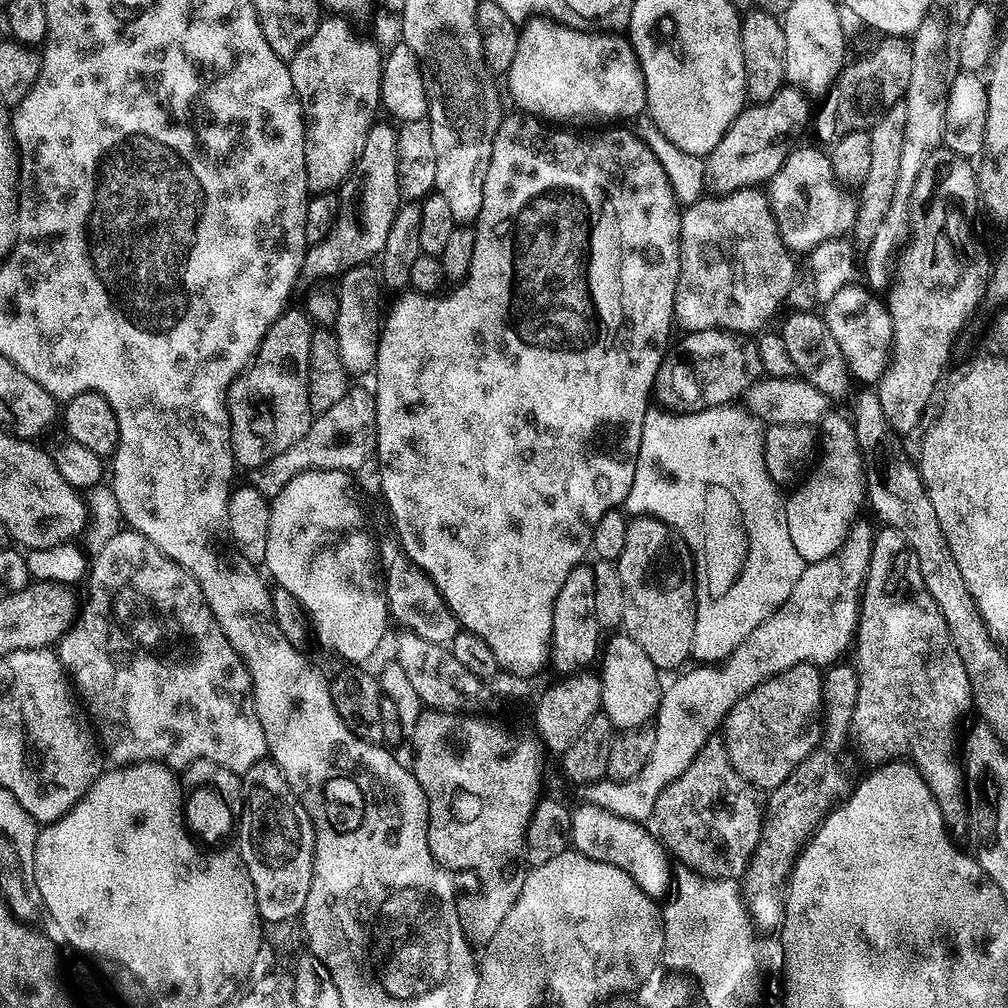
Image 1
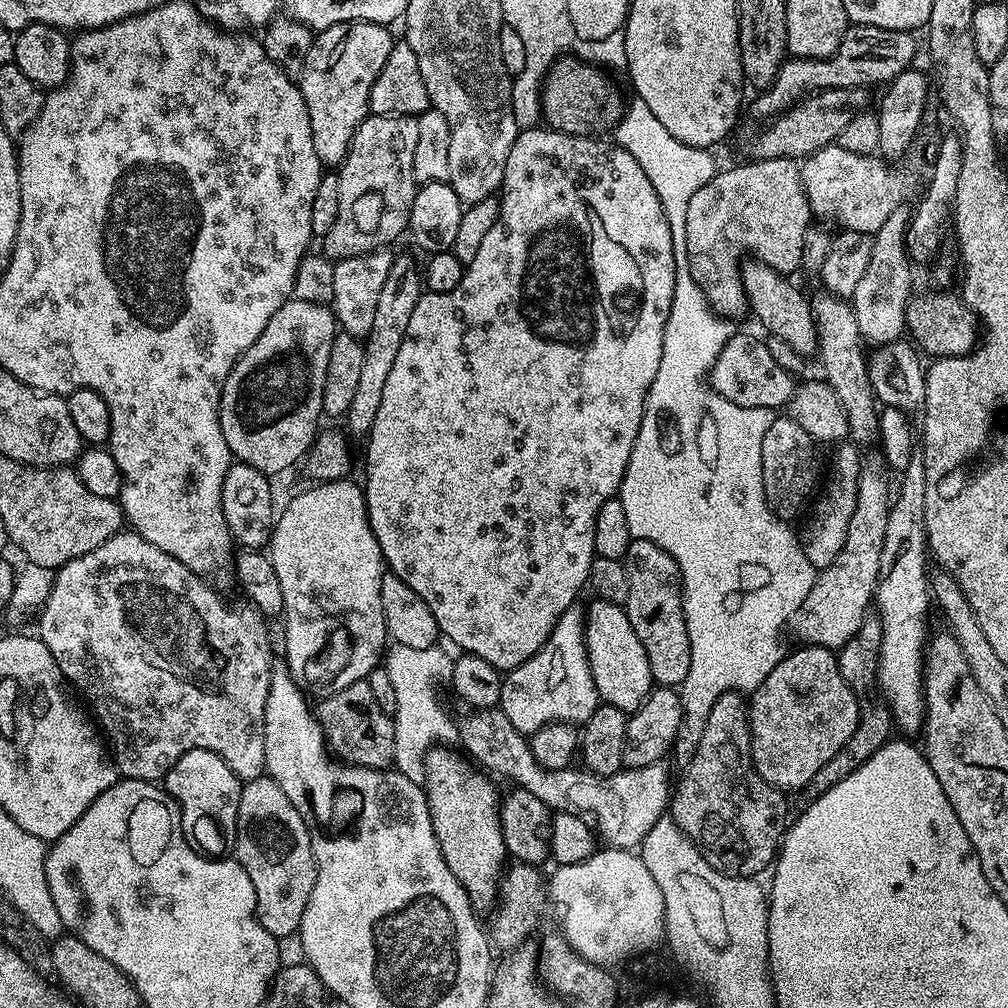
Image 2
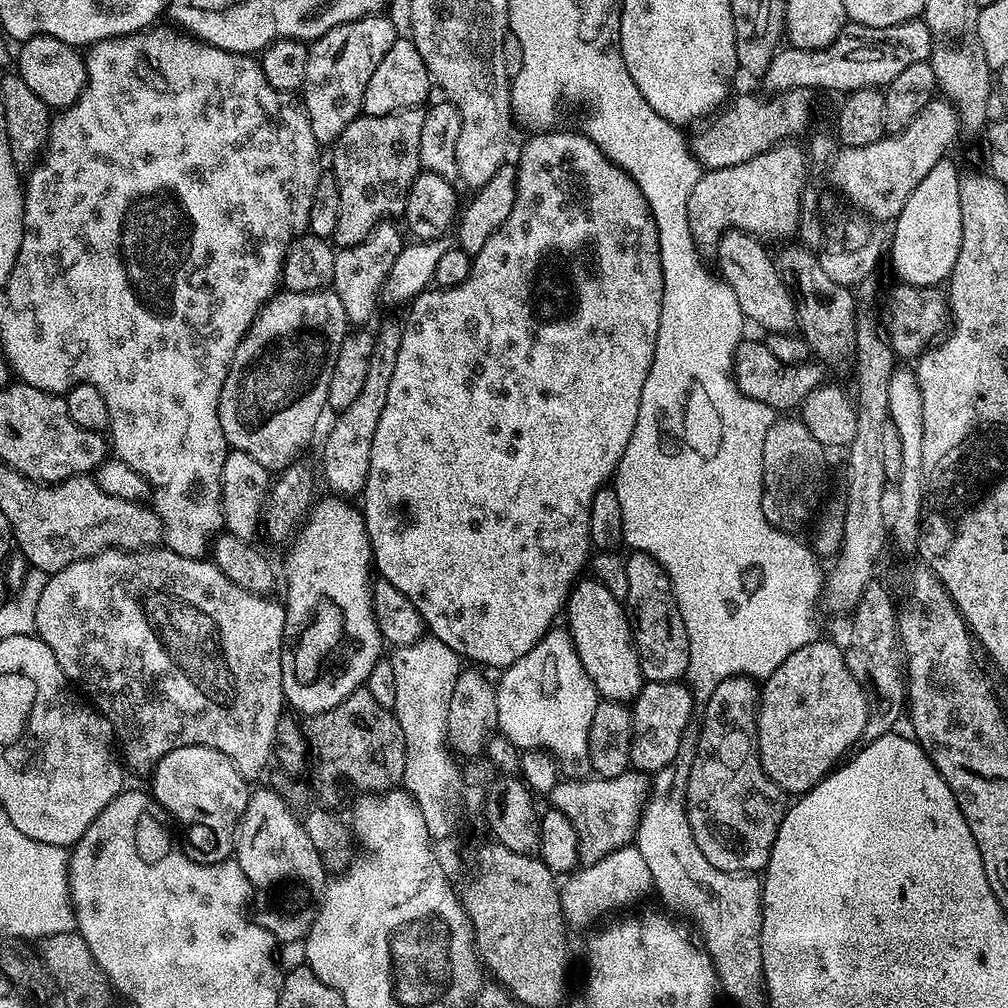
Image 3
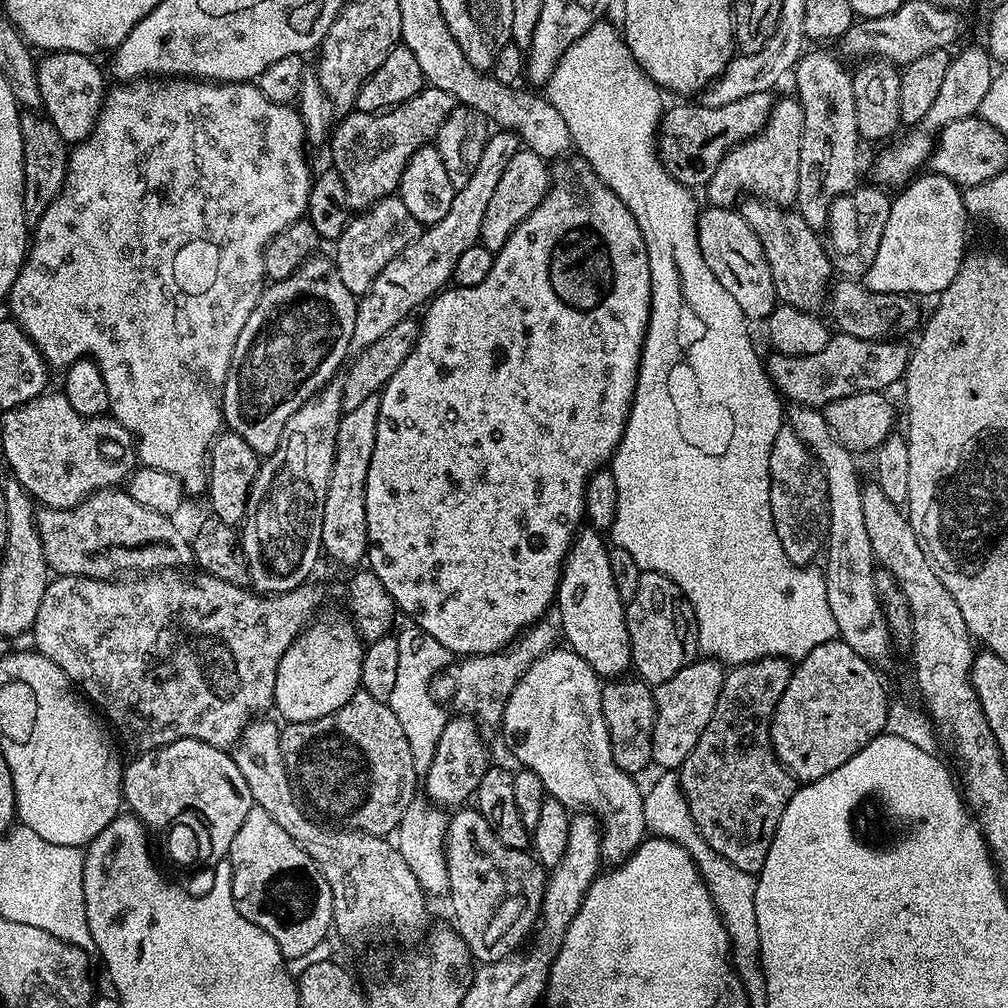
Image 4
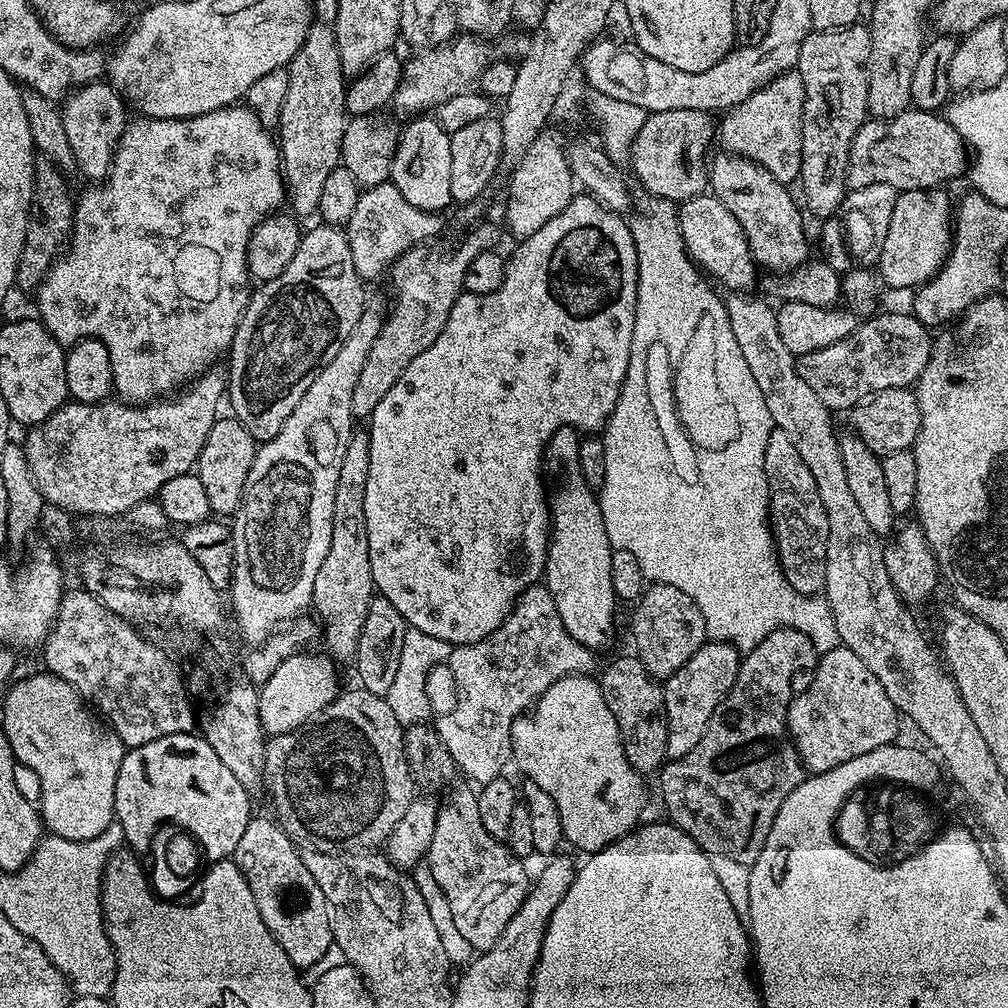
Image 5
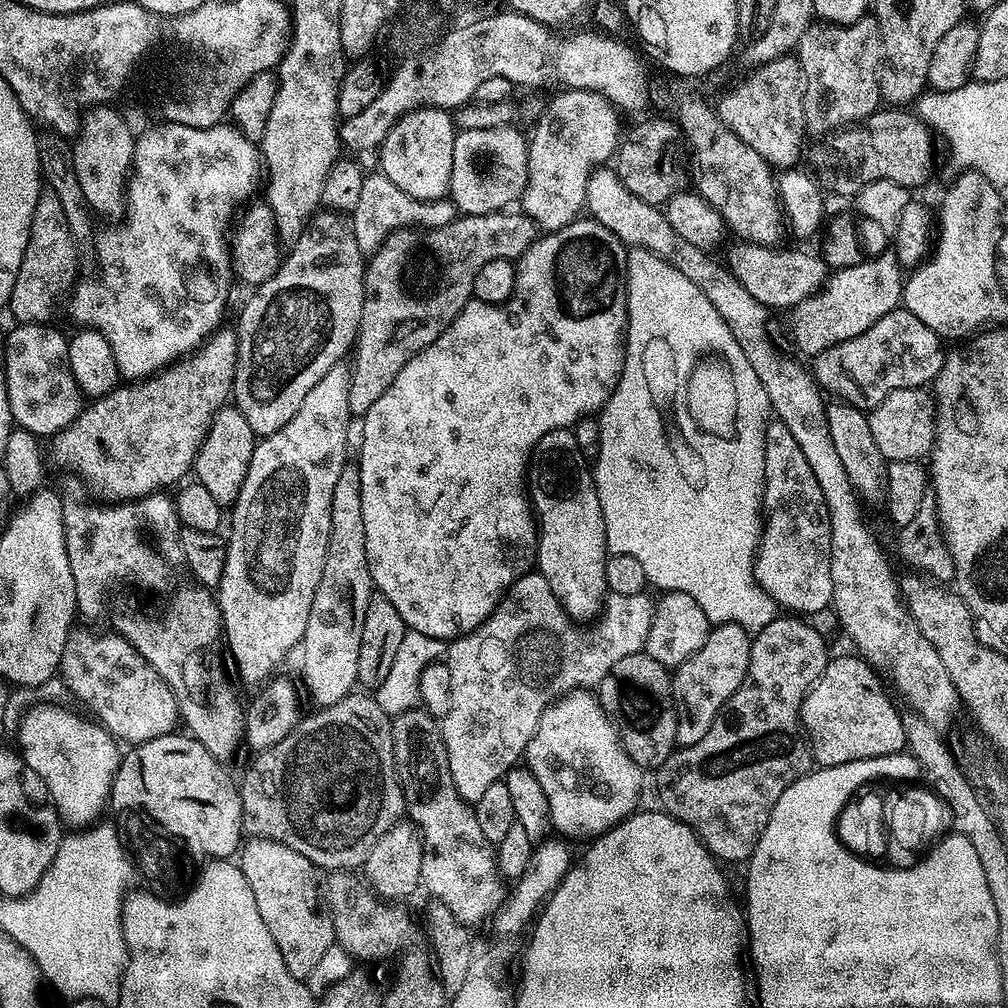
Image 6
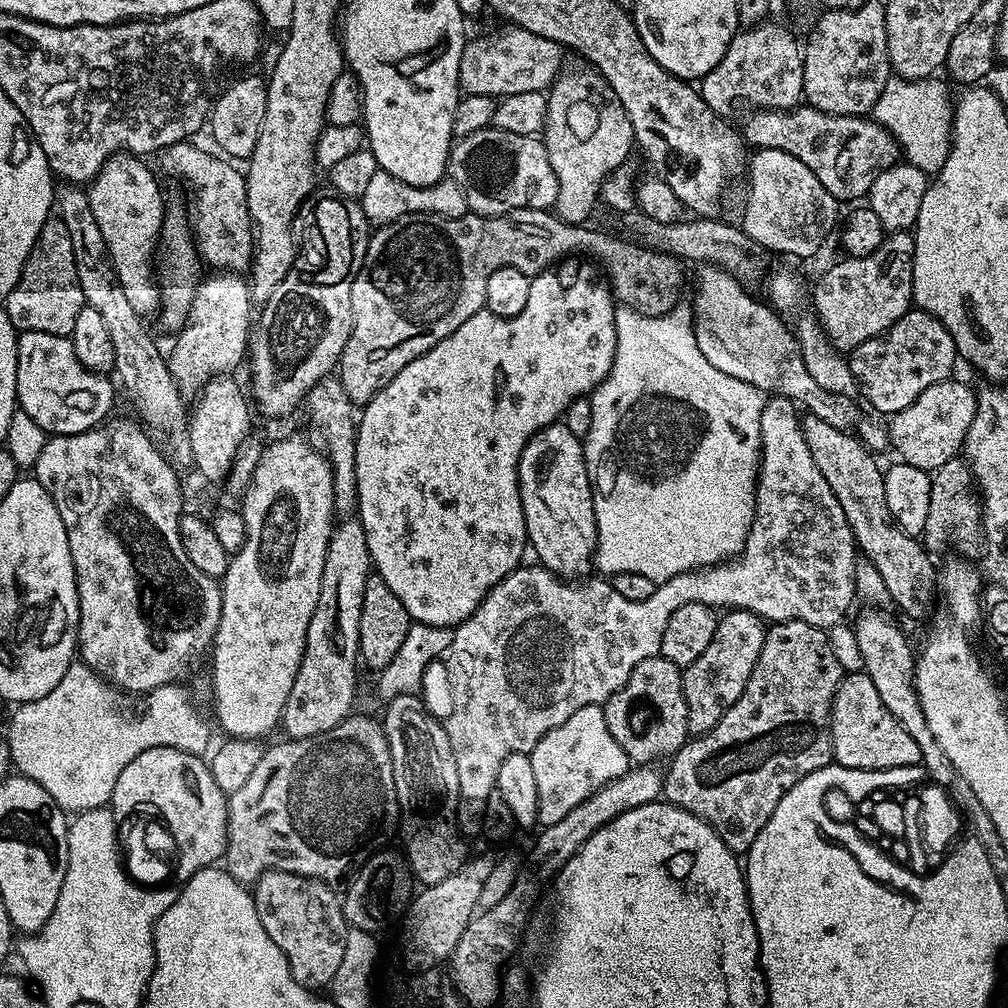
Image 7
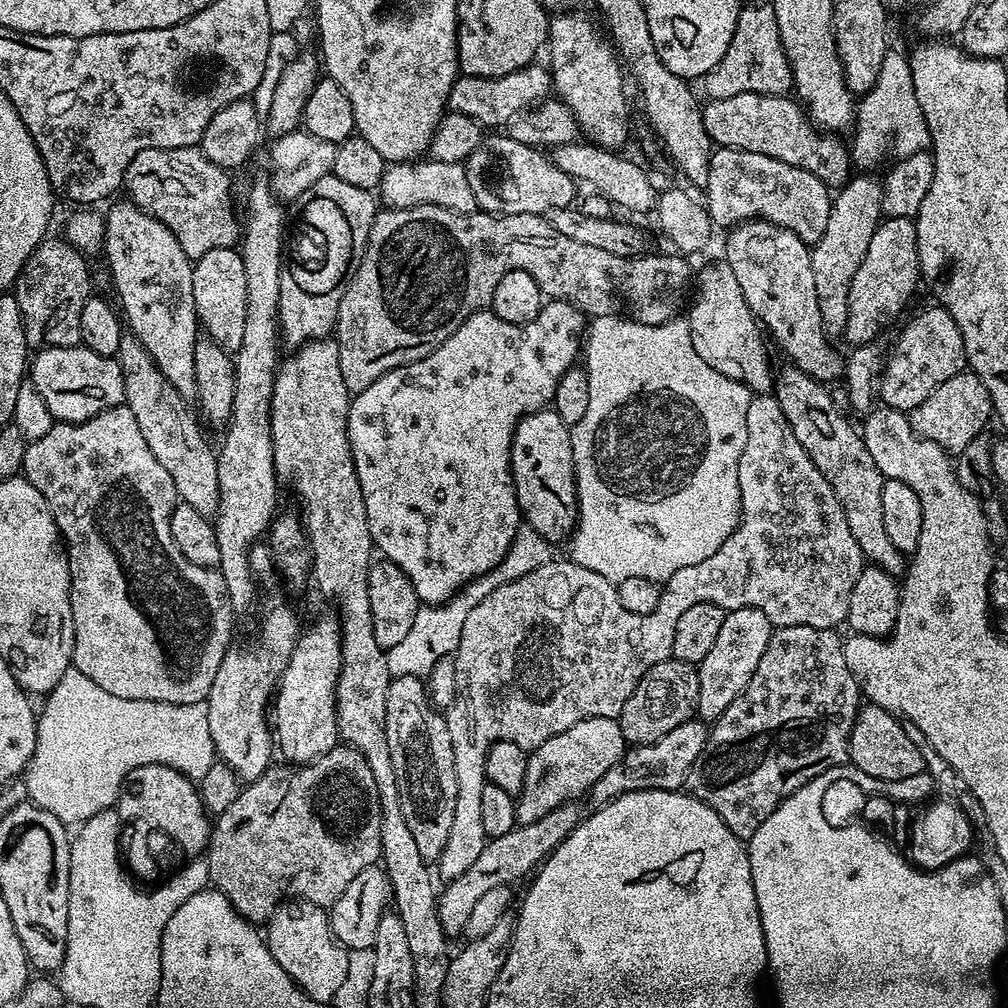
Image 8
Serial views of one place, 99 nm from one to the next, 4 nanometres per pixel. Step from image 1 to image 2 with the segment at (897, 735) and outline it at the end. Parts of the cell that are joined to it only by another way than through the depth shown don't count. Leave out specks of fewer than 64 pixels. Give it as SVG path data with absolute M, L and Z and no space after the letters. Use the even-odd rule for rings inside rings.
M913 451L910 462L902 469L900 493L895 493L894 503L886 518L886 539L882 541L882 556L876 590L874 612L880 618L882 642L880 656L876 660L876 683L883 703L892 714L892 723L904 732L919 733L924 726L924 654L930 639L928 632L928 604L930 608L930 572L924 569L926 537L924 535L924 507L926 506L926 470L923 451Z

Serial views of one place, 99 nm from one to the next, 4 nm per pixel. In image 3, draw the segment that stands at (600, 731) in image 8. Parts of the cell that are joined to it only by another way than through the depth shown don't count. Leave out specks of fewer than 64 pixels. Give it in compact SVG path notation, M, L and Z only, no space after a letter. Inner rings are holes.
M560 626L553 627L538 642L538 646L530 650L530 654L522 654L518 662L503 669L499 676L500 682L498 680L495 685L499 735L506 737L517 750L543 750L561 765L584 764L588 759L590 718L594 718L598 693L594 682L590 682L590 674L586 674L567 631ZM634 846L614 850L602 858L602 862L581 867L565 880L568 881L565 884L563 881L560 888L560 904L564 907L565 917L569 921L577 920L580 924L588 924L591 920L598 919L603 912L610 912L622 904L634 901L653 887L650 866L646 866L646 858L642 858Z

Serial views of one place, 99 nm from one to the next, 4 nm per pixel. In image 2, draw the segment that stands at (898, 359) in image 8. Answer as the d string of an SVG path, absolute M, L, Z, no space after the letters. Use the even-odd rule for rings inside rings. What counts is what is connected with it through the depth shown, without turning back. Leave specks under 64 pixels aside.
M736 334L729 335L710 373L710 387L722 398L738 406L773 410L783 409L796 391L797 381L792 380L795 380L793 373L782 370L782 366L770 358L770 350L763 339Z

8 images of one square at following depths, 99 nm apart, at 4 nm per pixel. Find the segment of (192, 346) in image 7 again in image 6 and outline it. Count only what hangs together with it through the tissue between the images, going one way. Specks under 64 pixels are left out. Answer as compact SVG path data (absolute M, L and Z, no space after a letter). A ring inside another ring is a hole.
M221 326L199 348L167 368L139 382L121 383L110 394L95 397L73 424L51 437L50 444L56 447L57 458L66 467L81 472L86 479L105 484L112 495L109 497L121 501L137 500L141 496L168 490L171 484L179 485L185 479L183 476L193 471L196 451L210 430L214 414L229 403L239 353L237 329Z

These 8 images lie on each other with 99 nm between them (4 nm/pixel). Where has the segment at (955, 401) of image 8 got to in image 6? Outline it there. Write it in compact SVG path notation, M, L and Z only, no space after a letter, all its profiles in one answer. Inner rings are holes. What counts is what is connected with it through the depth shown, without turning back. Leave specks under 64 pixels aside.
M927 387L894 390L878 407L867 413L871 433L888 462L893 460L919 460L931 457L936 446L938 431L938 405L936 397Z

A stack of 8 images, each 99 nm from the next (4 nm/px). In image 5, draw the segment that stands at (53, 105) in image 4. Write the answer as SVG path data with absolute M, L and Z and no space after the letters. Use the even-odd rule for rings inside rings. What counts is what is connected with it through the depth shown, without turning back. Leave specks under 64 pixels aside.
M107 82L84 84L68 93L60 108L62 126L66 126L66 138L70 141L70 150L76 159L78 172L88 182L100 182L112 169L112 159L124 129L130 123L130 116L124 113L125 101L121 100L116 89Z

